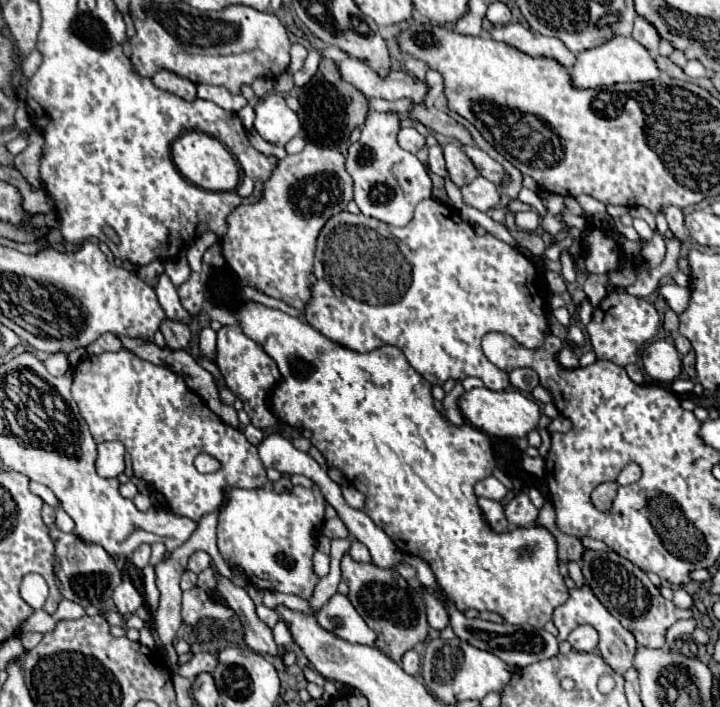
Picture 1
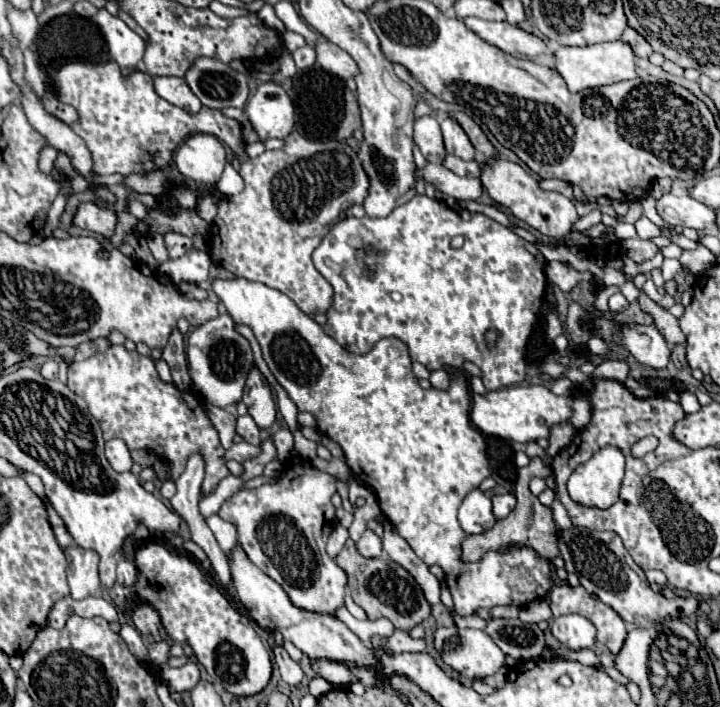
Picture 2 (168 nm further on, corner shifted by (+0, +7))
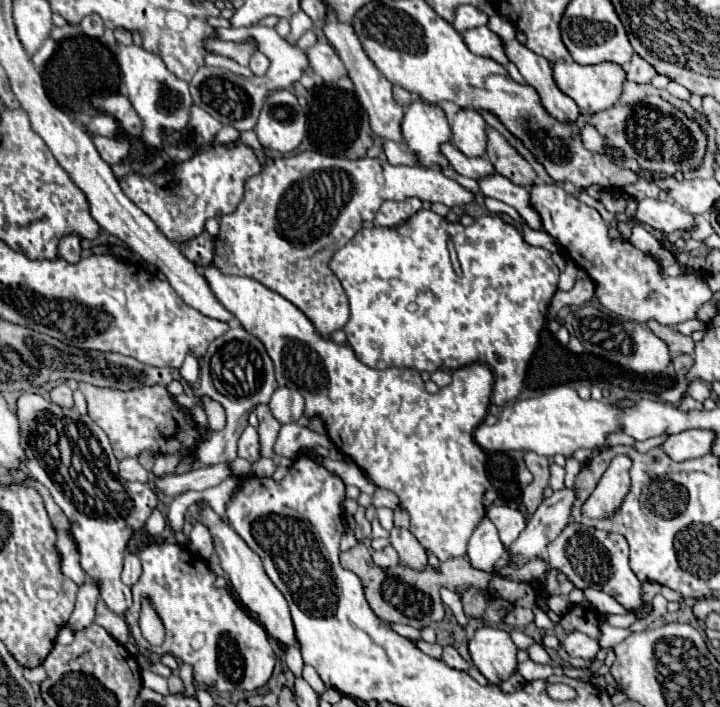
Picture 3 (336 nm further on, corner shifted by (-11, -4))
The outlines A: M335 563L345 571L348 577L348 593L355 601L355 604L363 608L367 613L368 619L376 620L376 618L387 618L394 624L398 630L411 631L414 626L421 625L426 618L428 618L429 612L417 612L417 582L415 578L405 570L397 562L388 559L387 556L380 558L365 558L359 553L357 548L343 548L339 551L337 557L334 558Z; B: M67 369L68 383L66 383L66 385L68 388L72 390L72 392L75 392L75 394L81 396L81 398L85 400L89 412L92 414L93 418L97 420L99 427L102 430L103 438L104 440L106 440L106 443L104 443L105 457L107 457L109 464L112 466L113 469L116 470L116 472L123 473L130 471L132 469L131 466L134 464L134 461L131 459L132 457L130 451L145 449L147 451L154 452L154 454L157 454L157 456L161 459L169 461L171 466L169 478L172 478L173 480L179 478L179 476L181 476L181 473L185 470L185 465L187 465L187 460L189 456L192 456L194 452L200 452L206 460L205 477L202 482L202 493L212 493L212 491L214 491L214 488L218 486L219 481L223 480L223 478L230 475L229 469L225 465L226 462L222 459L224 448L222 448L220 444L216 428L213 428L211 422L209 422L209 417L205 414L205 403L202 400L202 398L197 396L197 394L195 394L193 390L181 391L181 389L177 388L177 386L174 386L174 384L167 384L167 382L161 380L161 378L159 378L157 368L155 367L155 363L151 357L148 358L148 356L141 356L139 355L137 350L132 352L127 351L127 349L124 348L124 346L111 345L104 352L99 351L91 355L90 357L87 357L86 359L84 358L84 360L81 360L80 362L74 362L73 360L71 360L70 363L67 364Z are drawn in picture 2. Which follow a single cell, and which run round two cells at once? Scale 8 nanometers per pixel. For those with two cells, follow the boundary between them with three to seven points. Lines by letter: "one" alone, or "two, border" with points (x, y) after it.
A: one
B: two, border (106, 441), (113, 437), (118, 437), (130, 450)

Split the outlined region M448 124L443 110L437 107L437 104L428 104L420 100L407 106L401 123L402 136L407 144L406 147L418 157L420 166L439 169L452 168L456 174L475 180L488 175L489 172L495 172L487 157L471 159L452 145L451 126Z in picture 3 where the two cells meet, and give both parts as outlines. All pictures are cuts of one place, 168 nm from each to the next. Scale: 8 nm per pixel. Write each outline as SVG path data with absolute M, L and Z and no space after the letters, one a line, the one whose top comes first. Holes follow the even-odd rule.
M420 100L407 106L401 123L402 136L407 144L406 147L418 157L420 166L449 168L448 160L440 153L440 145L451 142L451 126L448 124L443 110L437 107L437 104L428 104L424 100Z
M445 142L440 145L440 153L448 160L449 168L452 168L458 175L478 180L489 172L495 172L492 163L487 157L471 159L466 157L452 145L452 142Z

